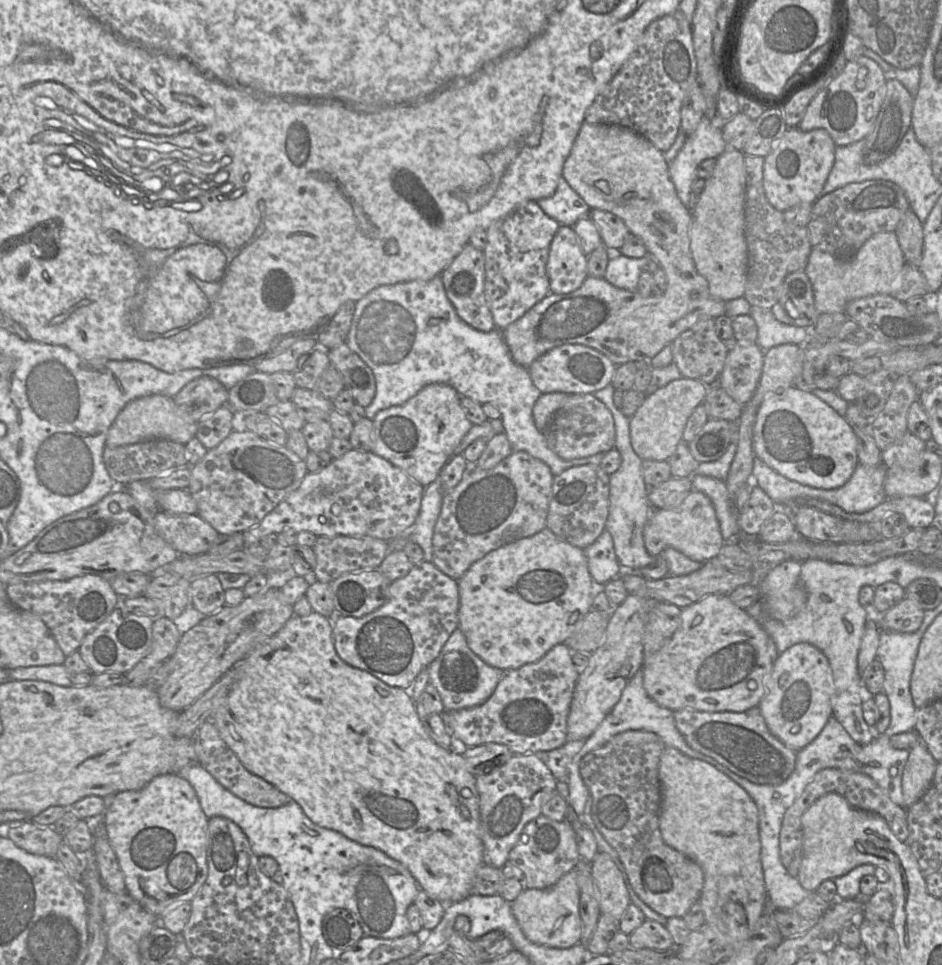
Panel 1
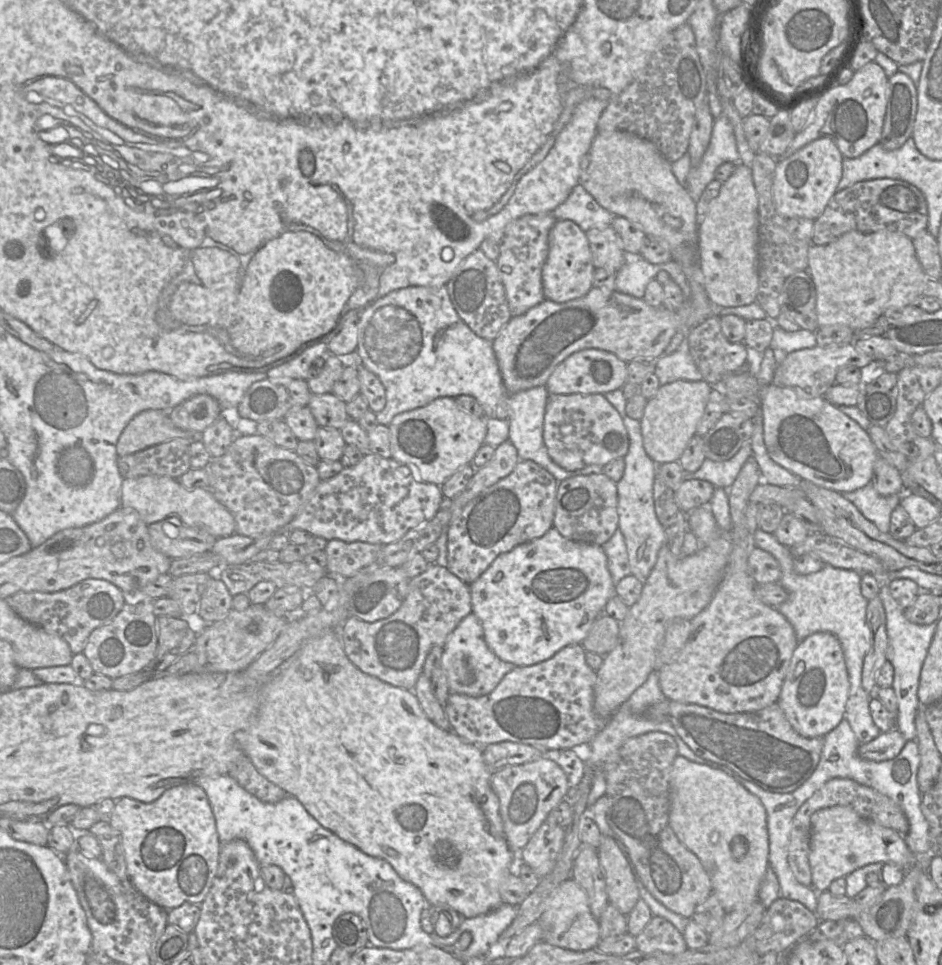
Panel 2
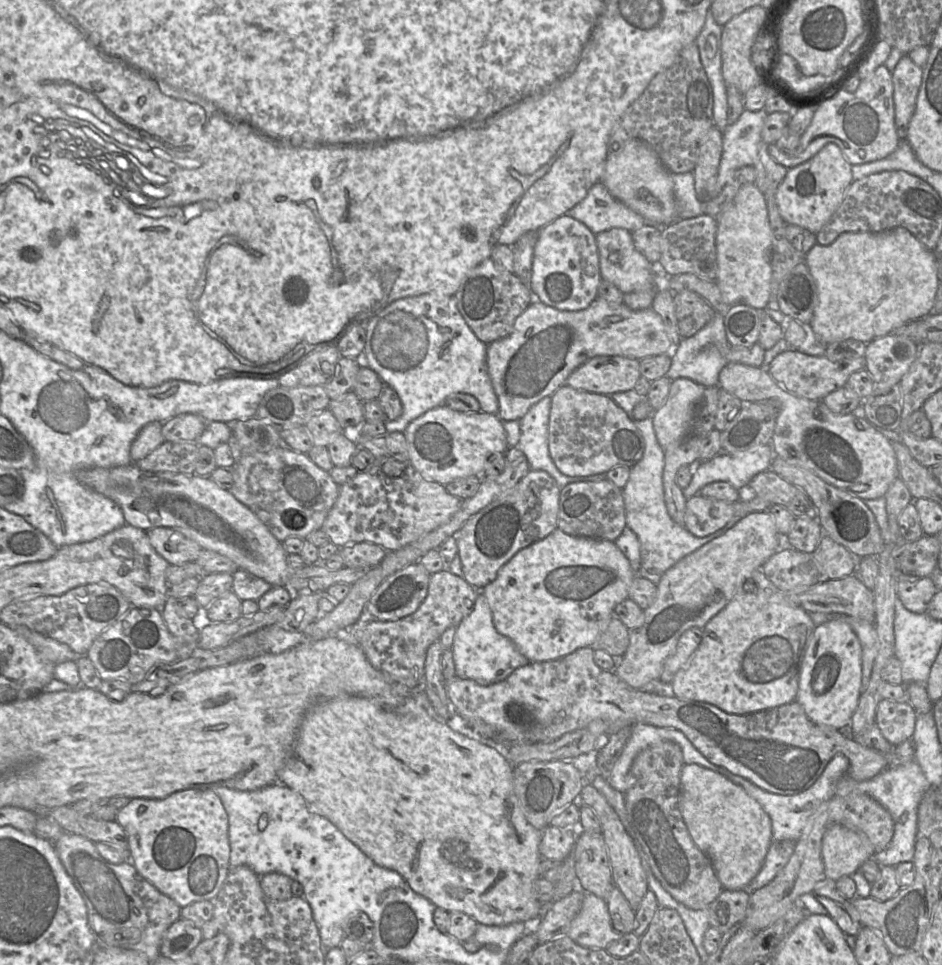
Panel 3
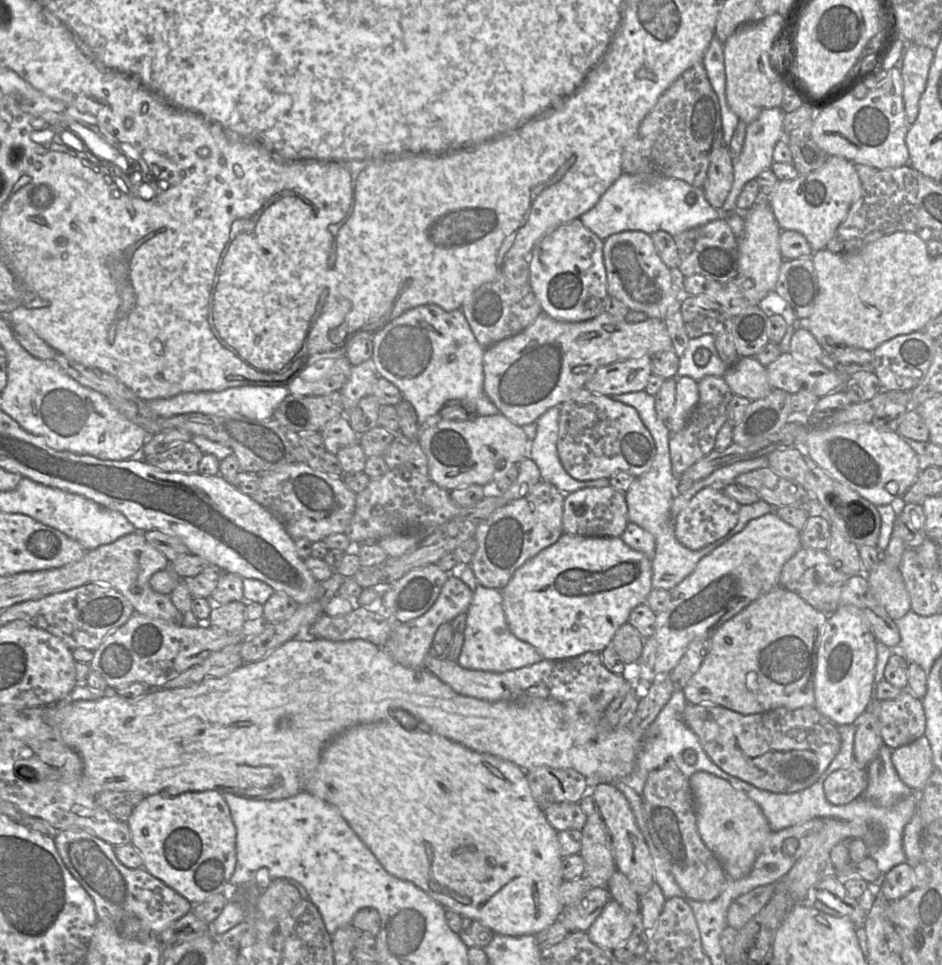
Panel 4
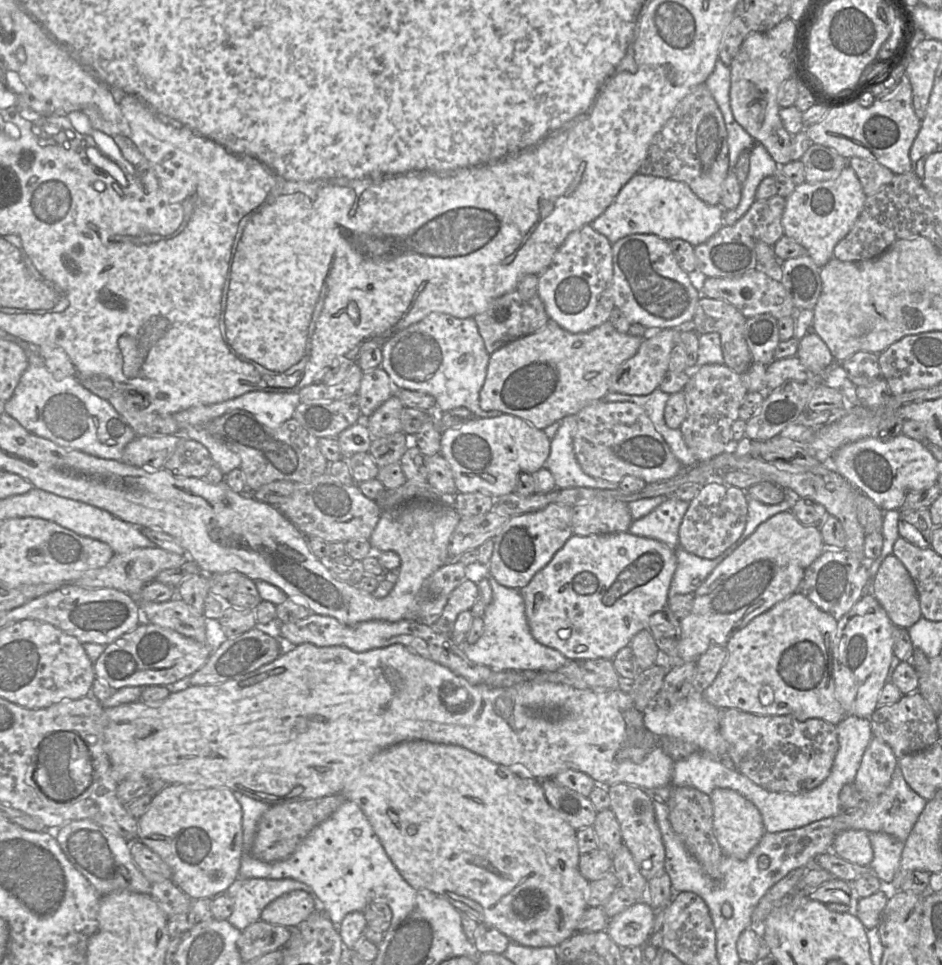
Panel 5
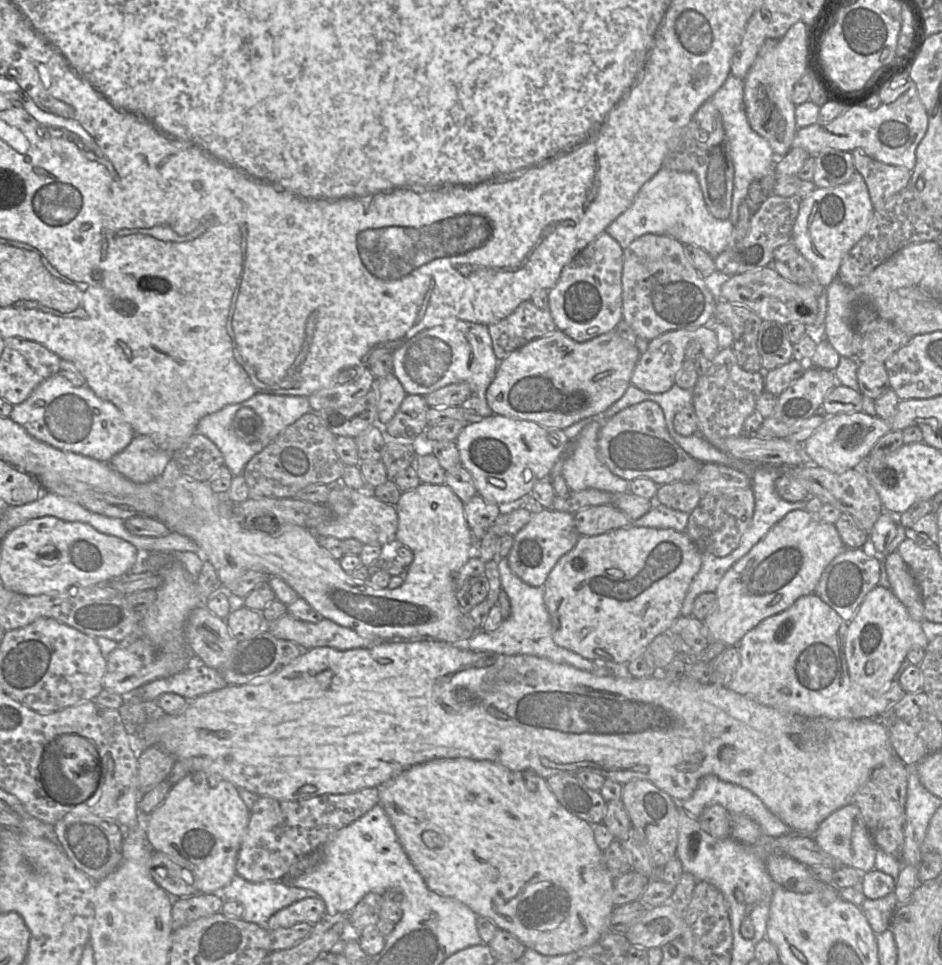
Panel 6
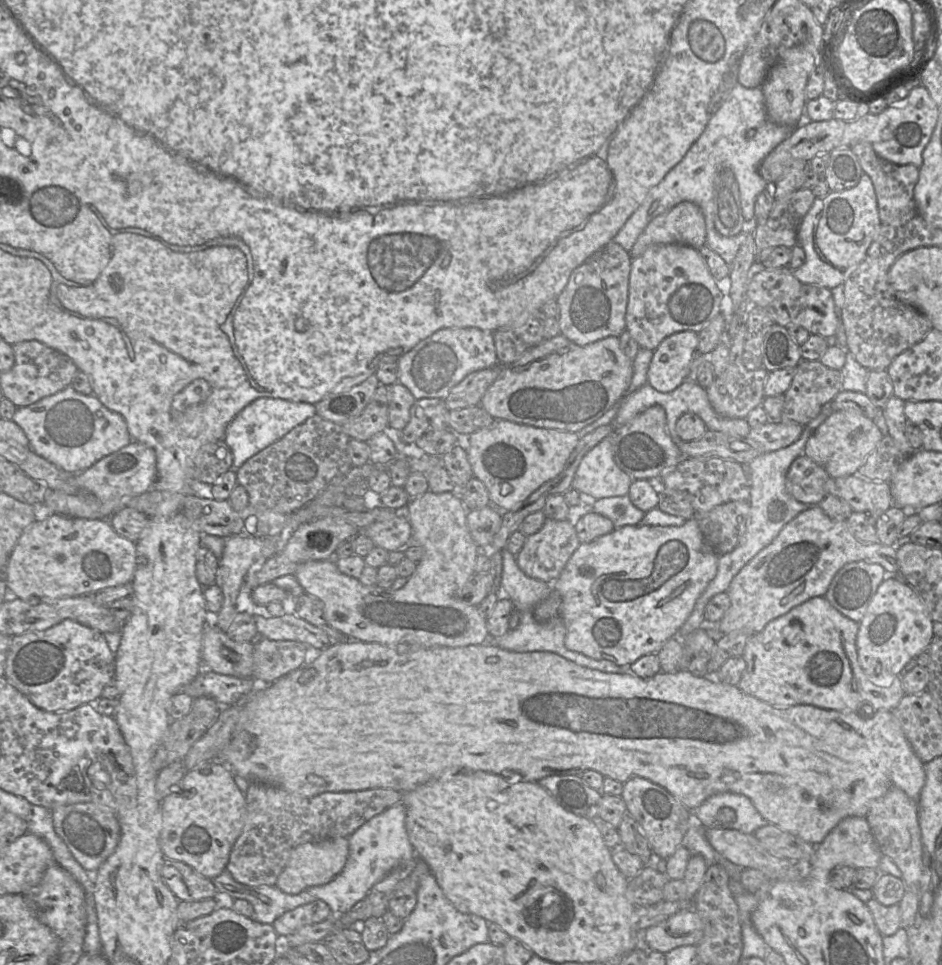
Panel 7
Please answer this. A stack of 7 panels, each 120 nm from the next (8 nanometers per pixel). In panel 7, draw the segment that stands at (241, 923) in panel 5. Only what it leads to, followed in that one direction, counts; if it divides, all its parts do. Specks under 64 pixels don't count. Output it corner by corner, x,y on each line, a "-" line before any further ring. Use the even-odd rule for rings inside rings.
227,869
212,881
217,893
225,892
234,899
245,899
250,902
254,909
252,919
262,924
272,925
284,913
317,900
306,890
291,895
282,892
276,886
242,884
237,882

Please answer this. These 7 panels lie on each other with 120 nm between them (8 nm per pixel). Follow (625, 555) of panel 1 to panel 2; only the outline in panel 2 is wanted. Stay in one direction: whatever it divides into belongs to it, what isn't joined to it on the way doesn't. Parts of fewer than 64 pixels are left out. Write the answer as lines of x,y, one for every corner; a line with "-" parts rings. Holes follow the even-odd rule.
622,389
607,392
604,396
619,412
629,436
629,450
623,458
625,462
624,474
616,483
618,529
625,539
631,575
644,582
656,564
660,548
667,545
666,534
657,519
653,500
657,464
647,455
643,447
640,421
630,418
626,414
627,399
624,397

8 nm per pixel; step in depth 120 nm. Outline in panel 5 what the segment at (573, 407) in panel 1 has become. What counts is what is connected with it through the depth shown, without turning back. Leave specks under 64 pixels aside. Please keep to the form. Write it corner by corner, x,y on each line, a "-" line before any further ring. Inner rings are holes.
595,401
576,415
573,429
573,449
585,474
617,483
625,476
635,476
646,483
674,477
684,467
657,432
645,410
635,403

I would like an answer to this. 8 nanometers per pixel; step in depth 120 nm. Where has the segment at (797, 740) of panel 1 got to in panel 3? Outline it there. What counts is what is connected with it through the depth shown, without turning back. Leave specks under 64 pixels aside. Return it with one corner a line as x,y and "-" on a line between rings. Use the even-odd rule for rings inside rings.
842,618
816,626
805,649
795,699
808,718
835,729
851,726
862,693
861,684
862,647
851,626

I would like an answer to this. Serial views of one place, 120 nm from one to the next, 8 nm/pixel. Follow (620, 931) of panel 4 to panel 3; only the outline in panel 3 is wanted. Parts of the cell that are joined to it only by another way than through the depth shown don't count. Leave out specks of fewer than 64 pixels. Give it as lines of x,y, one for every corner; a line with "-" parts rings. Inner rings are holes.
585,892
581,909
572,920
566,935
583,947
605,949
619,936
612,927
606,900

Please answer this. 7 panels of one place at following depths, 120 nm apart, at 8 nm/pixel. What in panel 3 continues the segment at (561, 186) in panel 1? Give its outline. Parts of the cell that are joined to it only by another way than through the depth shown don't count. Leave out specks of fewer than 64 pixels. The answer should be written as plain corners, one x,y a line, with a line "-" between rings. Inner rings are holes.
600,182
594,184
585,198
565,215
582,222
594,235
613,228
622,228
632,232
651,224
616,200

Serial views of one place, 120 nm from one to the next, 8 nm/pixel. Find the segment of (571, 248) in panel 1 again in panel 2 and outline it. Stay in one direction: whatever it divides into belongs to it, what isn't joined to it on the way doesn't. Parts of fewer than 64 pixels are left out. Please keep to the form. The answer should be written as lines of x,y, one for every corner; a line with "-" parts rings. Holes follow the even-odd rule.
557,220
549,232
548,256
542,269
545,299
564,303
585,296
593,287
591,250
585,232
571,220

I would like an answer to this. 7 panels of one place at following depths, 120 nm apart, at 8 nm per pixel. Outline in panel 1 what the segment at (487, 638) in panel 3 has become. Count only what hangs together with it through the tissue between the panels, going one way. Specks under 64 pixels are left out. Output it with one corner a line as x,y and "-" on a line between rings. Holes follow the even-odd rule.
459,628
453,631
438,657
427,668
430,684
438,691
445,711
471,708
484,703
504,675
504,671
486,664
468,647

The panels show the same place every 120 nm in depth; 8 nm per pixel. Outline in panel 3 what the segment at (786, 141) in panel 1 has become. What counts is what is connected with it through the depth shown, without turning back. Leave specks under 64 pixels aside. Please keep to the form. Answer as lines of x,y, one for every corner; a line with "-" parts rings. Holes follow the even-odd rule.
828,143
809,160
788,169
776,192
779,213
787,224
800,226
816,235
838,209
853,181
852,165
845,158
837,144

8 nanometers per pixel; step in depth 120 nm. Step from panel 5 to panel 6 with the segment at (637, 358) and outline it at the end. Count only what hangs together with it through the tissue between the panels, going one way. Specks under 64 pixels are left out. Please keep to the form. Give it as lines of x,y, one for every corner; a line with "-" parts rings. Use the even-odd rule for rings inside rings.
708,326
668,331
648,342
647,350
640,355
634,368
631,384
649,393
664,393
675,385
675,377
685,360
685,349
694,340
701,347
701,354
710,362
720,351
715,332

